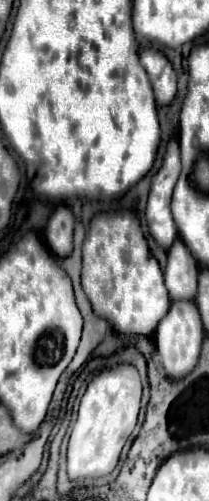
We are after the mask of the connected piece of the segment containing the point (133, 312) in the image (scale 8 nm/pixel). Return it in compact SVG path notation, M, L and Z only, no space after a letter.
M133 211L97 213L83 241L81 285L95 313L123 335L151 335L171 305L159 261L151 257Z

